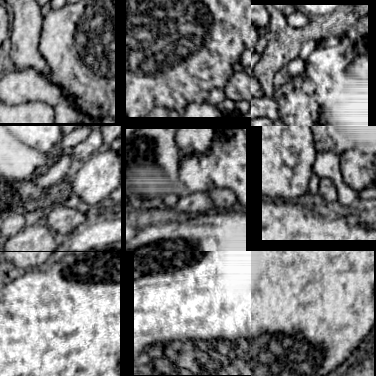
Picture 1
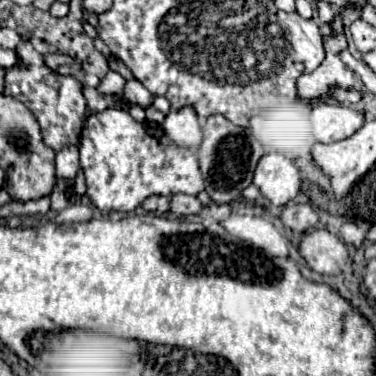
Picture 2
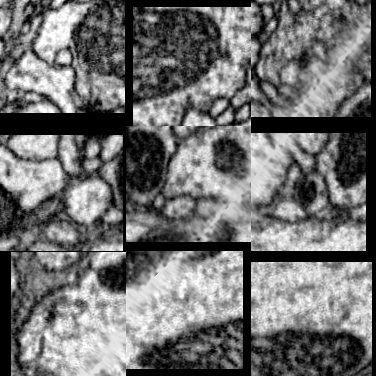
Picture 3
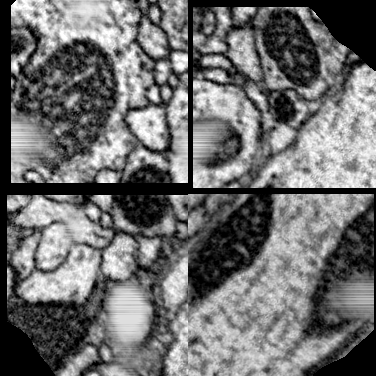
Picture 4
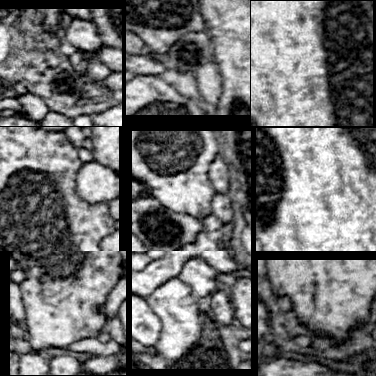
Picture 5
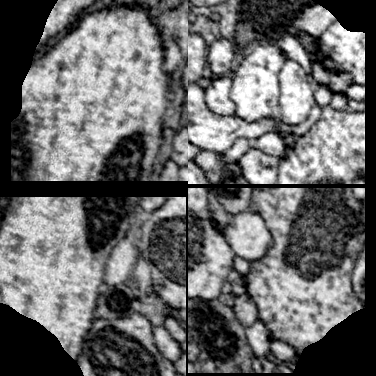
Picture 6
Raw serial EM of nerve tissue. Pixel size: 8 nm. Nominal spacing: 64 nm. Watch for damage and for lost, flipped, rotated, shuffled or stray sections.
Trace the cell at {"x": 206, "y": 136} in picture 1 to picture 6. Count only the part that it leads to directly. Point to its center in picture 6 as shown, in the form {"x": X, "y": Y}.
{"x": 248, "y": 237}

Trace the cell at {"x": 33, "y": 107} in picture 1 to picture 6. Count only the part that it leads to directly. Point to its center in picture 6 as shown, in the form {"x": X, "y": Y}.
{"x": 296, "y": 99}

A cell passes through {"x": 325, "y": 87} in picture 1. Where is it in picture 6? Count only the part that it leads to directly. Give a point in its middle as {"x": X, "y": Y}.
{"x": 171, "y": 350}

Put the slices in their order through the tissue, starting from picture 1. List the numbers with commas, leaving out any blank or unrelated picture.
1, 2, 3, 4, 5, 6

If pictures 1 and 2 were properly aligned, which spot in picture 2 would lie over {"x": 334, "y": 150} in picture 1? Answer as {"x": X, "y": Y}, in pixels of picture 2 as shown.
{"x": 59, "y": 150}

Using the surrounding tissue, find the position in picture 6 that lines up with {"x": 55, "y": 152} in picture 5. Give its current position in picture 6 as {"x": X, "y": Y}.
{"x": 265, "y": 281}

